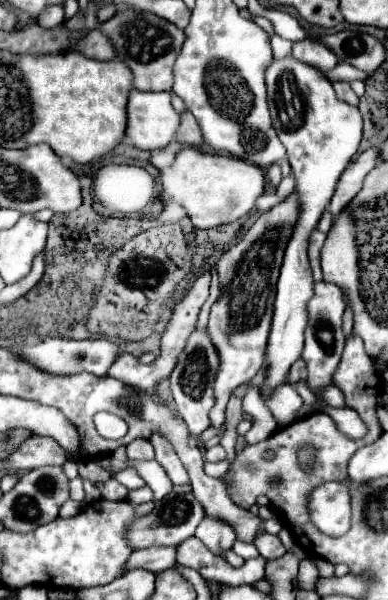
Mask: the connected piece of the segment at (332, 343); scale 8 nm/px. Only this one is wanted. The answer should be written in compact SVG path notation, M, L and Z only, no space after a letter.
M325 281L315 283L315 295L313 295L311 305L309 305L309 325L307 325L307 331L305 331L303 361L307 363L307 371L309 371L307 385L311 389L311 393L315 395L317 405L315 407L303 405L297 411L297 419L307 417L311 413L321 413L323 407L327 405L327 401L321 397L321 393L329 385L333 385L333 375L335 375L335 369L339 365L339 359L341 359L341 353L343 353L343 347L345 347L345 335L341 331L343 311L345 311L345 303L343 303L343 297L341 297L341 289L337 285L331 285L331 283L325 283Z

